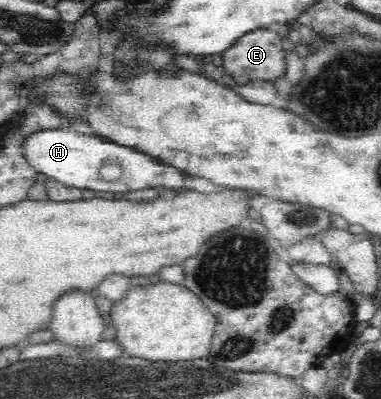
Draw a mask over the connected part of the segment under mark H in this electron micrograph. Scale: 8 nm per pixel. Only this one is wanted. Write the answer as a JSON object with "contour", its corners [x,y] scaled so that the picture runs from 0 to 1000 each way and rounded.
{"contour":[[[152,321],[84,328],[76,343],[60,348],[55,381],[66,391],[66,404],[94,431],[115,434],[176,469],[318,486],[407,464],[436,464],[457,479],[486,474],[475,441],[483,434],[465,421],[428,414],[396,391],[265,348],[260,341],[228,343]]]}

